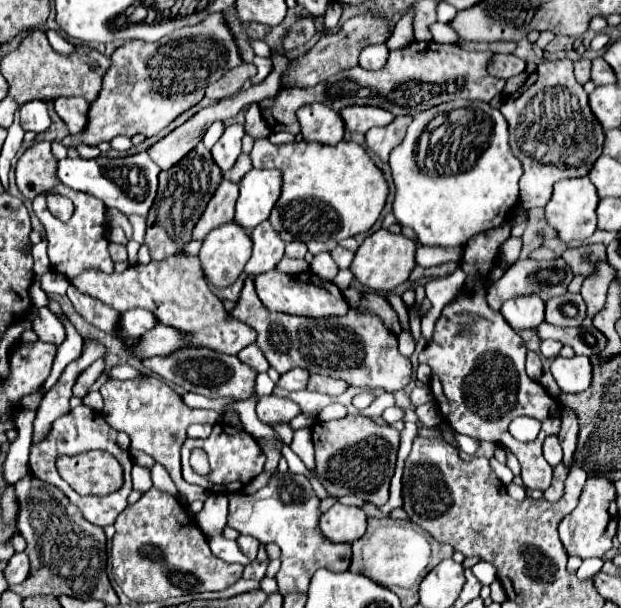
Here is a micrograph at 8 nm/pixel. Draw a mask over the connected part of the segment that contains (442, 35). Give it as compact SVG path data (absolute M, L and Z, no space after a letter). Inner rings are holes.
M442 23L432 25L430 31L432 31L433 41L440 44L454 44L459 38L458 33L456 33L452 27L442 25ZM434 29L436 29L436 33L434 33Z

